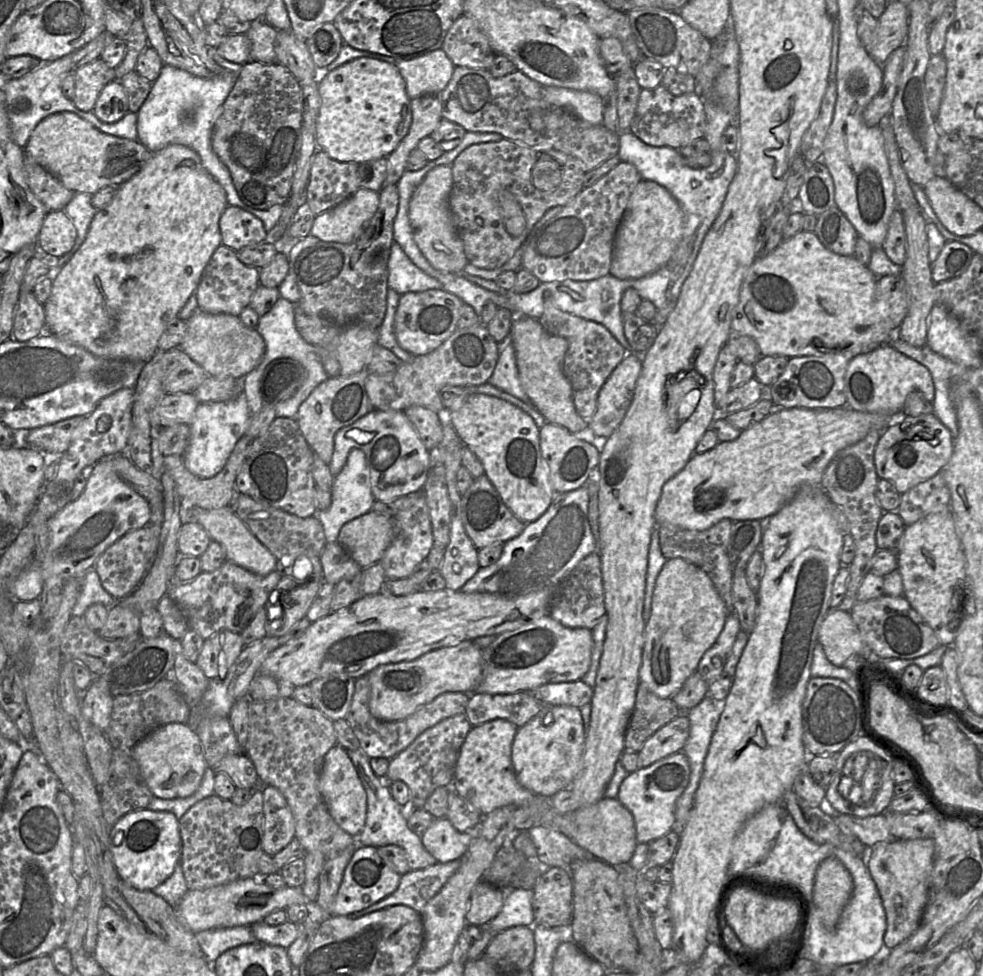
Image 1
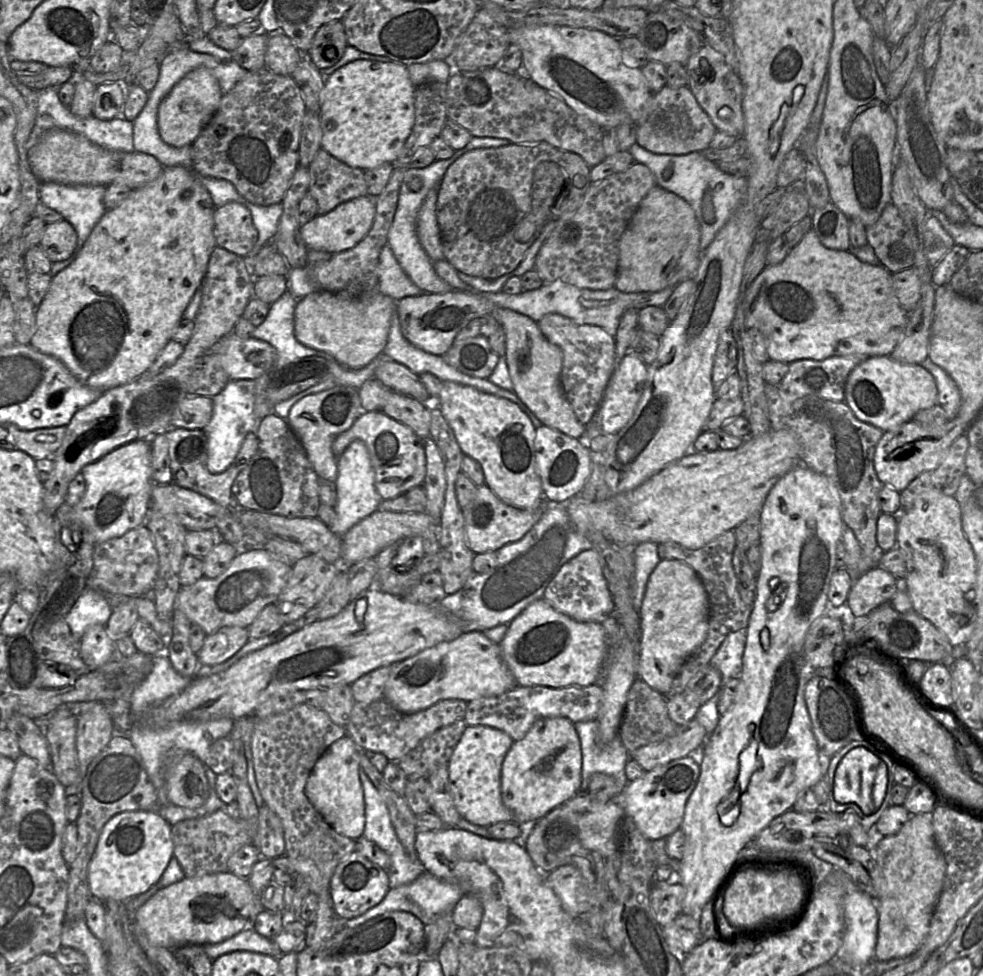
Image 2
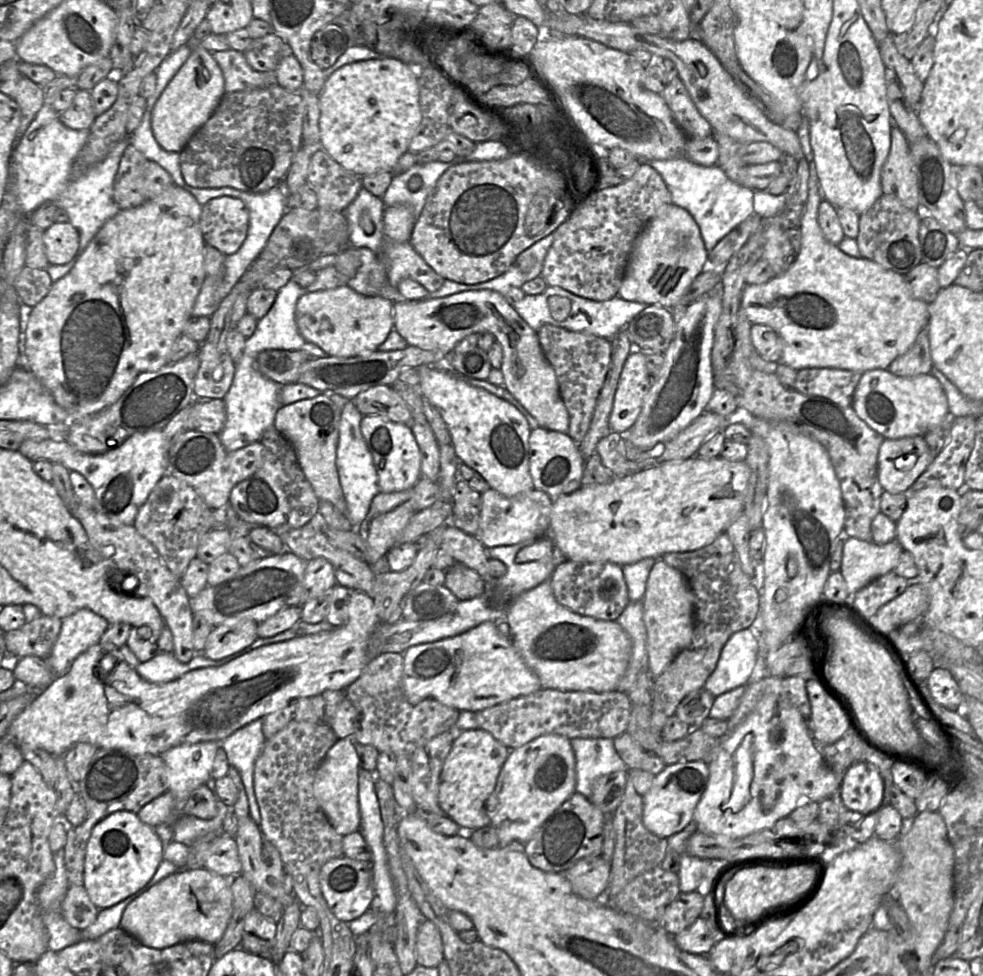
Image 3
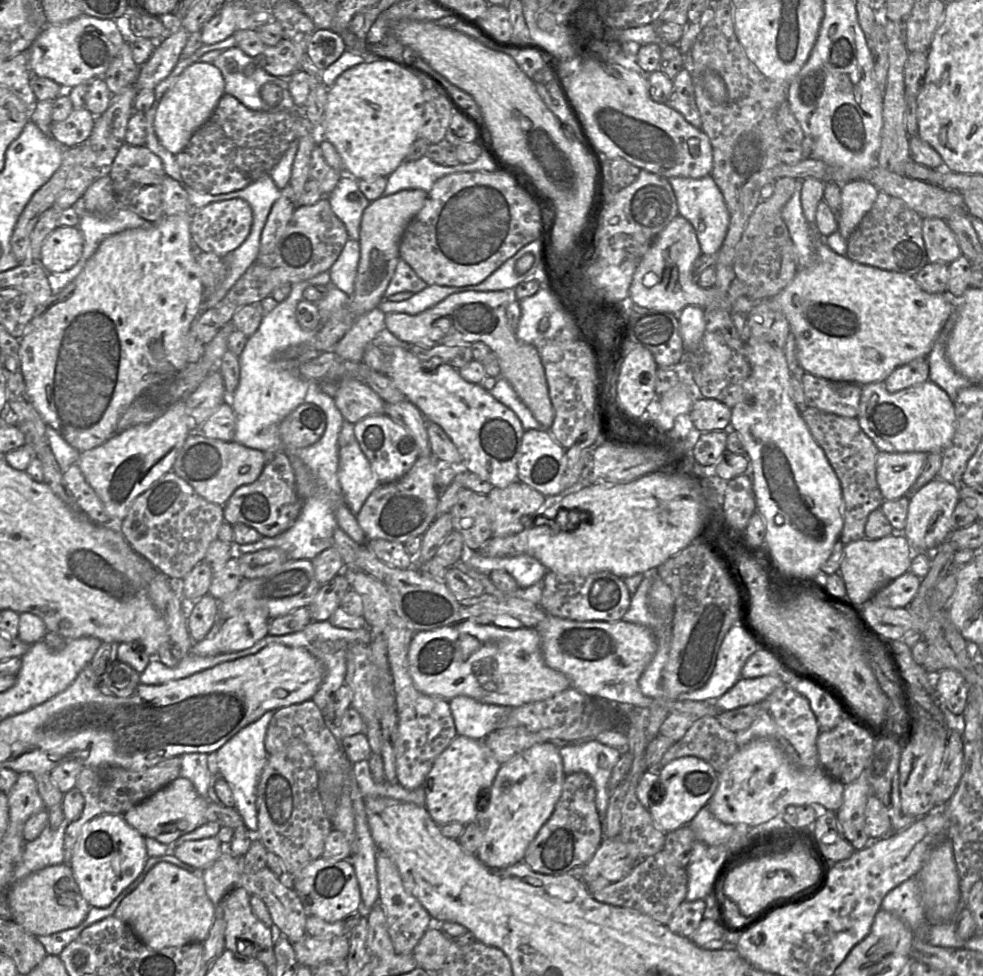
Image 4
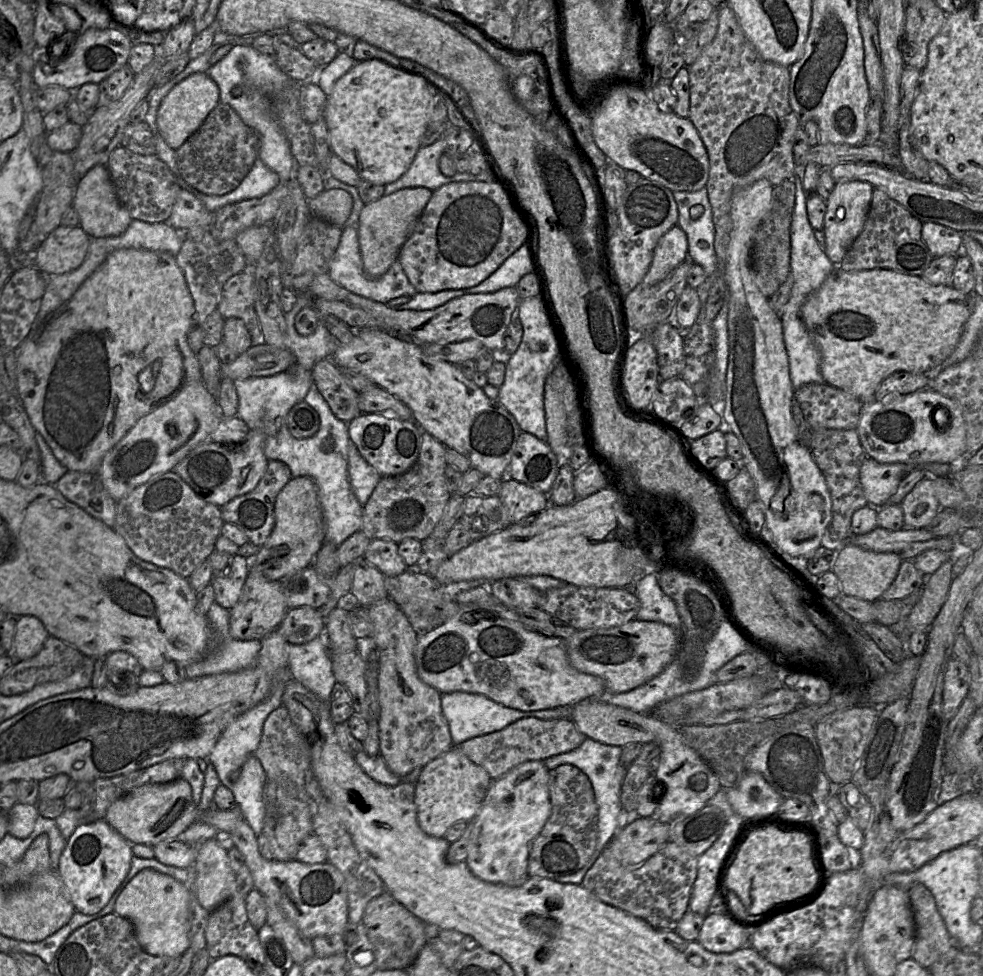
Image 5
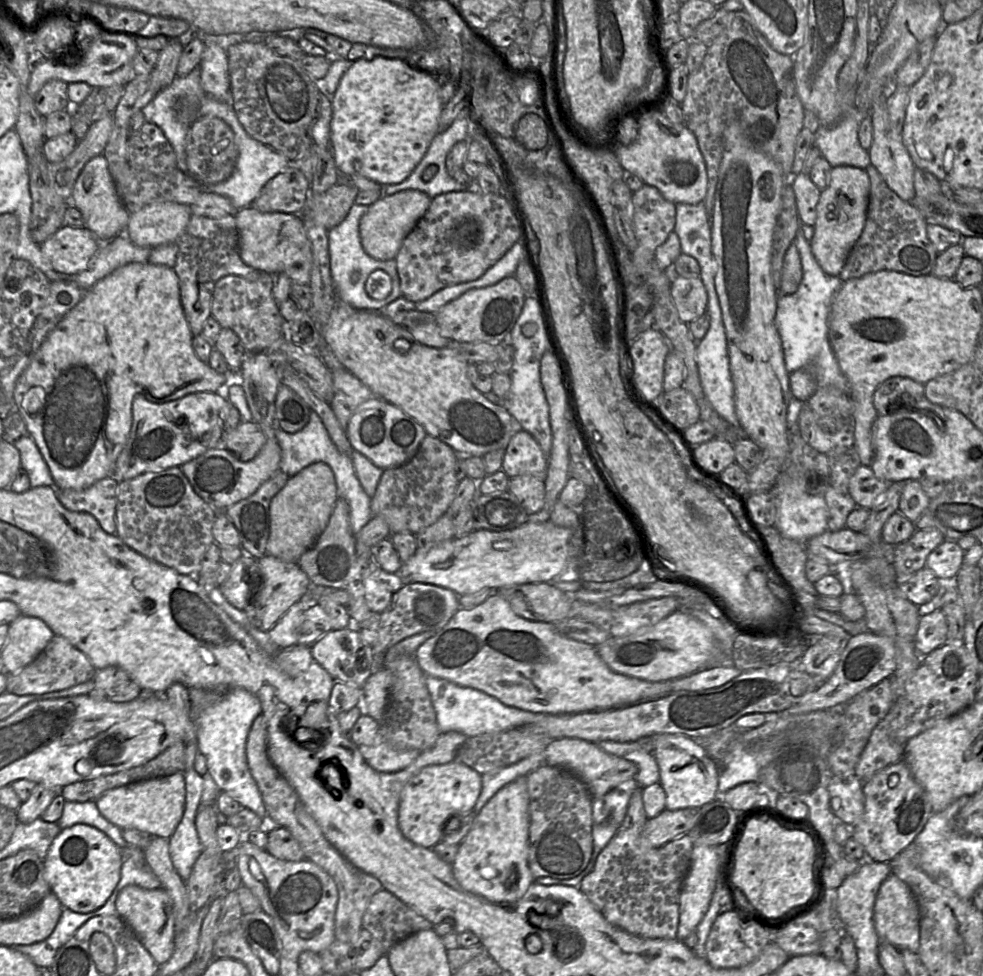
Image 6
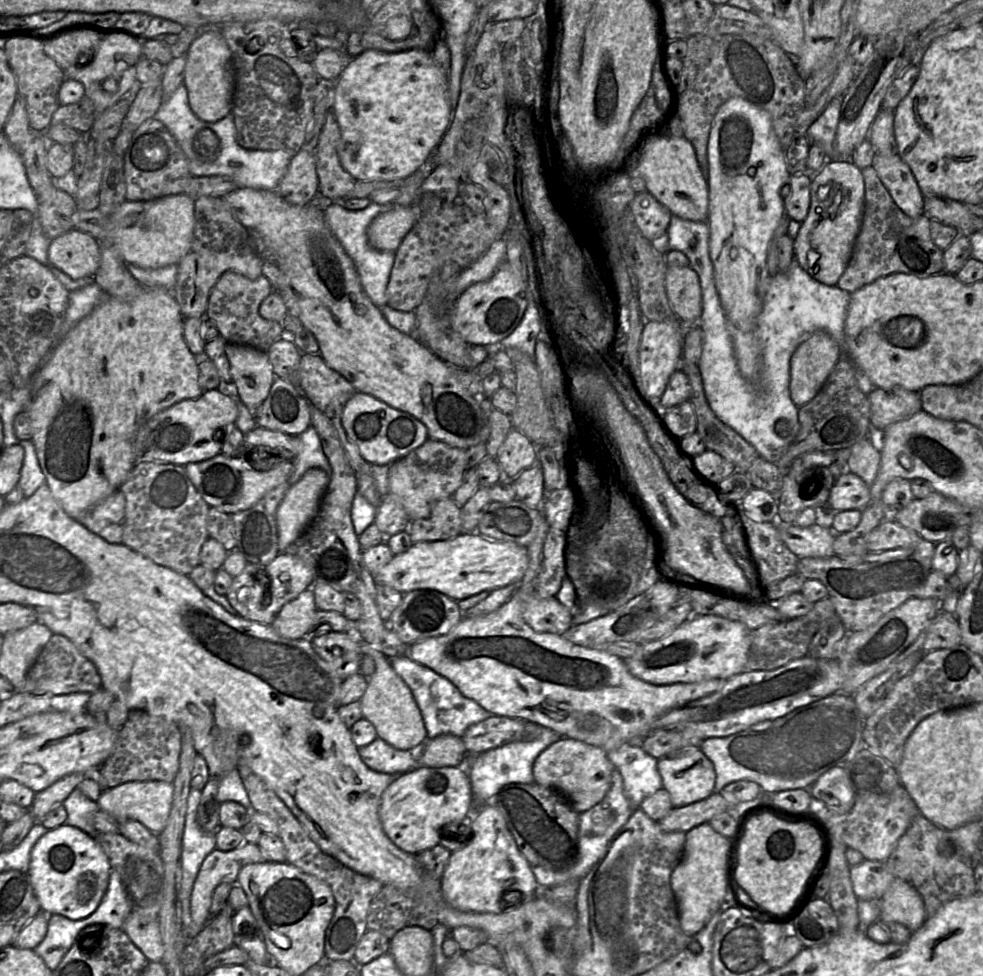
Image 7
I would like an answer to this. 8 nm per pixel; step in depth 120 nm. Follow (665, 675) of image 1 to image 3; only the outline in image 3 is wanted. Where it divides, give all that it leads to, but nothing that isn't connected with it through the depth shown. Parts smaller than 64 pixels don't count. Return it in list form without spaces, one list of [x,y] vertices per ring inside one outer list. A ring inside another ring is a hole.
[[[657,559],[646,583],[643,598],[644,623],[647,631],[649,669],[658,677],[693,638],[694,596],[686,578],[677,569]]]

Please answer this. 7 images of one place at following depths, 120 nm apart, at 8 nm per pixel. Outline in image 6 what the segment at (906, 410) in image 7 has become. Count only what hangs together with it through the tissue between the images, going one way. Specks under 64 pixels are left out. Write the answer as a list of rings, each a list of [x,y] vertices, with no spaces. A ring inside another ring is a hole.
[[[894,376],[883,381],[875,390],[873,395],[873,405],[878,415],[887,415],[894,412],[889,412],[889,406],[897,401],[902,401],[903,394],[908,394],[915,401],[924,396],[925,384],[917,382],[911,378],[903,376]]]

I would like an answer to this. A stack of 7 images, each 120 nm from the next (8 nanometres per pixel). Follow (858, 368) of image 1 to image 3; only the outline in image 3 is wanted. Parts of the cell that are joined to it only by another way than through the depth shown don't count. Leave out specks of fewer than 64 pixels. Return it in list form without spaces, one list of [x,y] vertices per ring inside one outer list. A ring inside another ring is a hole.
[[[872,369],[862,373],[852,407],[861,420],[885,439],[924,436],[941,424],[949,413],[945,390],[931,373],[900,377],[888,369]]]

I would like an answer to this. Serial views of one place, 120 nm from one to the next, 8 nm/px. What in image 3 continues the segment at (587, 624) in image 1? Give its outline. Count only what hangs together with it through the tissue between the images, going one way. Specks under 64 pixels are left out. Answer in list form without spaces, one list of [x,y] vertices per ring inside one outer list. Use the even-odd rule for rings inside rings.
[[[563,559],[555,567],[550,580],[558,603],[583,616],[616,621],[630,601],[622,567],[612,562],[585,563]]]

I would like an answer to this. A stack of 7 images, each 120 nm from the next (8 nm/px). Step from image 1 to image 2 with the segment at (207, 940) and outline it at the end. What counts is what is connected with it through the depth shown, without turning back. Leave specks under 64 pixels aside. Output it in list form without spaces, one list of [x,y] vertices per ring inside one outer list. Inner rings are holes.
[[[253,927],[244,929],[235,936],[216,944],[206,944],[203,950],[206,955],[215,960],[218,957],[234,951],[249,951],[278,958],[282,955],[277,944],[258,934]]]

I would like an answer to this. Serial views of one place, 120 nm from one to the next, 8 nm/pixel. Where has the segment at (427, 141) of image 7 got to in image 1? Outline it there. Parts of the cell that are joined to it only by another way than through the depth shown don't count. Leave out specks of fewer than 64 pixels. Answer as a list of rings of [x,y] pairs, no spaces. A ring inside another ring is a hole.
[[[367,57],[353,59],[326,75],[319,75],[318,91],[320,95],[320,109],[315,127],[316,144],[318,150],[325,152],[330,158],[336,161],[359,164],[380,158],[387,158],[397,148],[409,131],[412,122],[411,99],[406,92],[406,82],[396,65]]]

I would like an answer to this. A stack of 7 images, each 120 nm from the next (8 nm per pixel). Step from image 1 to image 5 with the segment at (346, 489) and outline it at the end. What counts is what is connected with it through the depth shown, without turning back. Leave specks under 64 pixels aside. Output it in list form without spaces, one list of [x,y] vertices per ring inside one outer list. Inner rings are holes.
[[[349,439],[348,479],[354,495],[362,506],[369,500],[380,478],[380,474],[365,461]]]

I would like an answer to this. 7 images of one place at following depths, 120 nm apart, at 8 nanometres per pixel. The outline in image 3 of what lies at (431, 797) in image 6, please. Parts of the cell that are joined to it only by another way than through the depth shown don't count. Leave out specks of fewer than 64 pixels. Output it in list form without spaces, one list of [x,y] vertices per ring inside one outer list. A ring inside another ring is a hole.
[[[469,729],[456,734],[440,775],[438,802],[443,814],[452,819],[463,832],[490,825],[489,813],[484,805],[494,792],[509,752],[508,747],[483,729]]]

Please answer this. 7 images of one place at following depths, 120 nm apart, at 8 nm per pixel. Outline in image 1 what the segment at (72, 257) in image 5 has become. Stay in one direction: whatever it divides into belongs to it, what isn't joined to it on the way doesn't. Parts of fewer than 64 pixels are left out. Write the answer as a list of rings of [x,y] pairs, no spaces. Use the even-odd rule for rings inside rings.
[[[64,210],[50,211],[38,235],[38,249],[44,256],[62,257],[74,246],[77,230]]]

